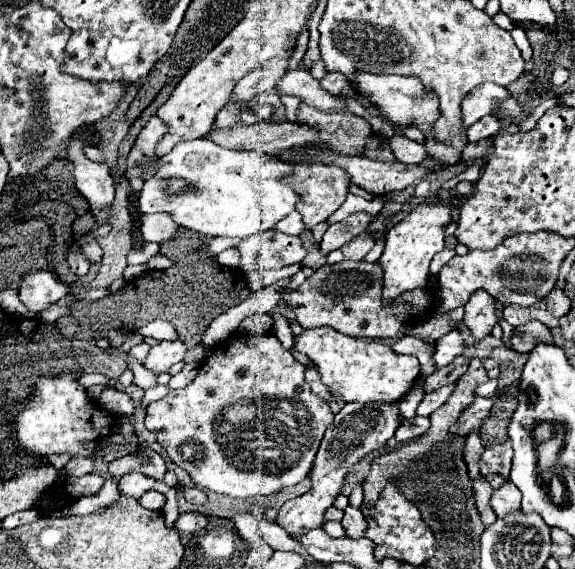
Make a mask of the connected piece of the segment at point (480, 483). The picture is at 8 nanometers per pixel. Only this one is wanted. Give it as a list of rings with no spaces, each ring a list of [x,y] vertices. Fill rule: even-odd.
[[[483,477],[481,479],[473,479],[473,493],[475,493],[475,505],[479,509],[483,525],[487,527],[489,523],[493,523],[493,519],[497,519],[497,515],[491,511],[491,505],[489,505],[493,487]]]

